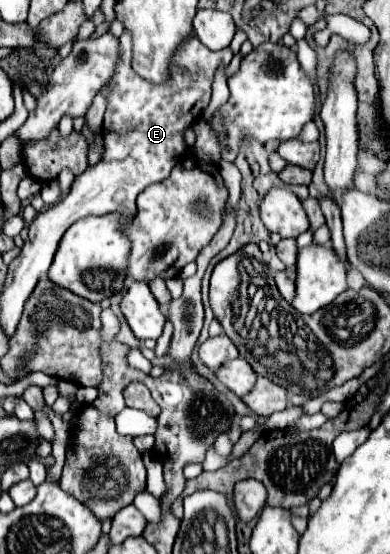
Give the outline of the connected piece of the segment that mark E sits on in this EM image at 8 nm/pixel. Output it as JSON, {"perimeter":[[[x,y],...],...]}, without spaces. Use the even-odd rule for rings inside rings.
{"perimeter":[[[124,33],[120,37],[120,61],[110,83],[104,85],[108,87],[106,115],[102,127],[106,159],[102,159],[94,167],[88,167],[82,175],[74,179],[70,195],[66,195],[70,199],[70,205],[64,205],[60,201],[58,205],[52,205],[50,209],[36,215],[30,225],[28,241],[22,247],[24,261],[40,263],[44,265],[44,269],[48,269],[64,231],[78,219],[90,215],[106,215],[114,211],[134,215],[138,193],[142,193],[152,183],[164,181],[170,175],[172,167],[180,161],[180,157],[184,157],[186,145],[182,135],[188,129],[186,125],[194,119],[192,107],[196,105],[196,101],[200,101],[200,97],[212,93],[216,69],[226,67],[232,59],[230,49],[210,51],[196,37],[190,37],[172,61],[172,77],[162,85],[154,85],[132,71],[130,51],[130,35]]]}

